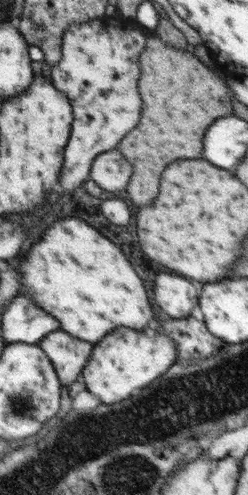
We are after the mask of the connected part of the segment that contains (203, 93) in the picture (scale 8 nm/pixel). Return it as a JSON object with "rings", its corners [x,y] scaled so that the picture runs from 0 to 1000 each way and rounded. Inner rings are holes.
{"rings":[[[597,63],[597,97],[565,105],[565,170],[556,186],[573,198],[565,246],[573,259],[540,259],[484,283],[484,307],[516,315],[532,331],[532,372],[516,372],[508,392],[548,416],[589,416],[629,396],[629,339],[637,356],[669,331],[734,319],[806,319],[815,271],[839,251],[887,234],[935,230],[935,210],[919,206],[919,182],[895,178],[895,162],[855,149],[815,125],[798,125],[766,105],[669,93],[629,77],[621,63]]]}

